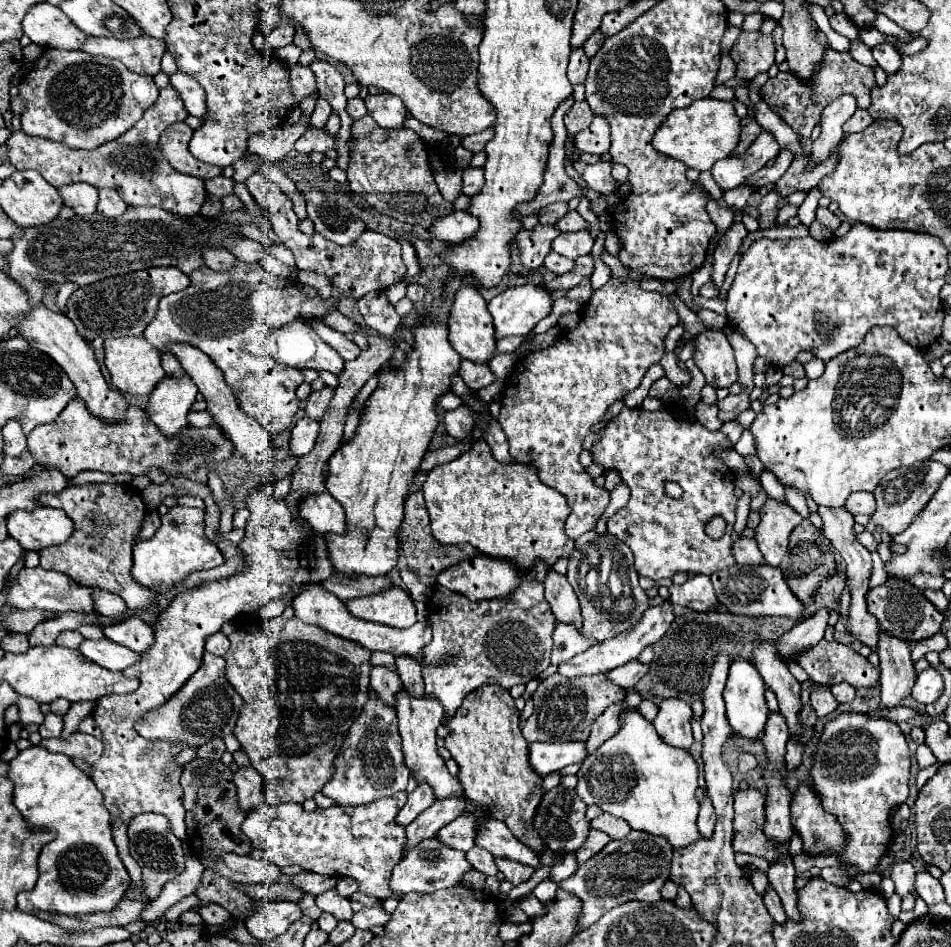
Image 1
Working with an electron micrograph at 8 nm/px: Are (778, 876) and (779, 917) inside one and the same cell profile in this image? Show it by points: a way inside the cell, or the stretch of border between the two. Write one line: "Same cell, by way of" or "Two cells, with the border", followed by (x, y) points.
Two cells, with the border (769, 884), (776, 890), (777, 896), (780, 896), (780, 899), (782, 900), (782, 905), (784, 906), (785, 912), (787, 913), (788, 919)

